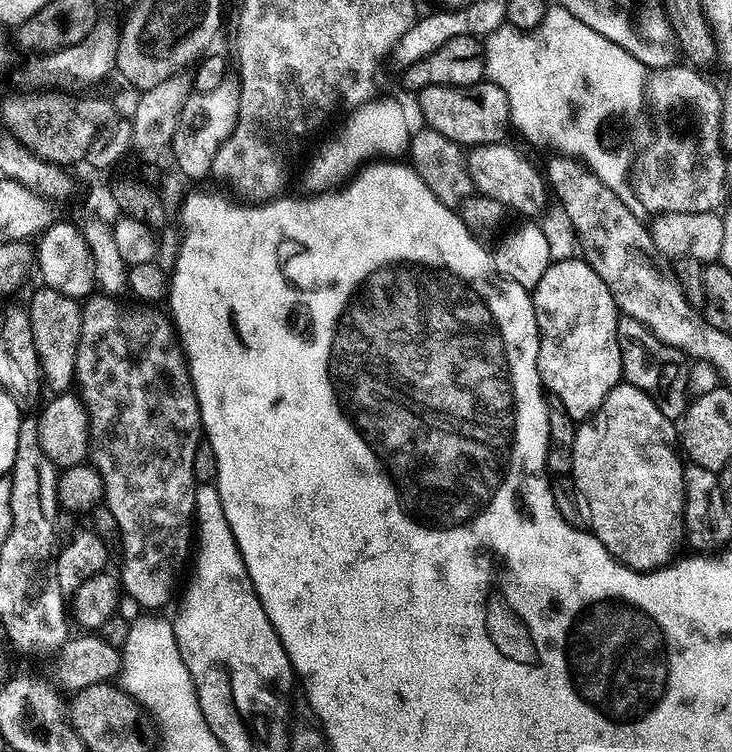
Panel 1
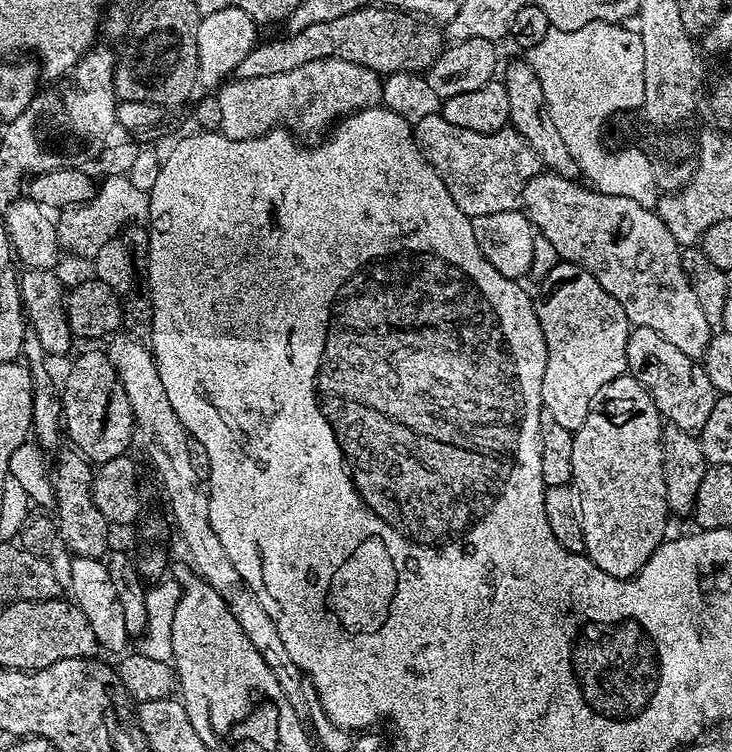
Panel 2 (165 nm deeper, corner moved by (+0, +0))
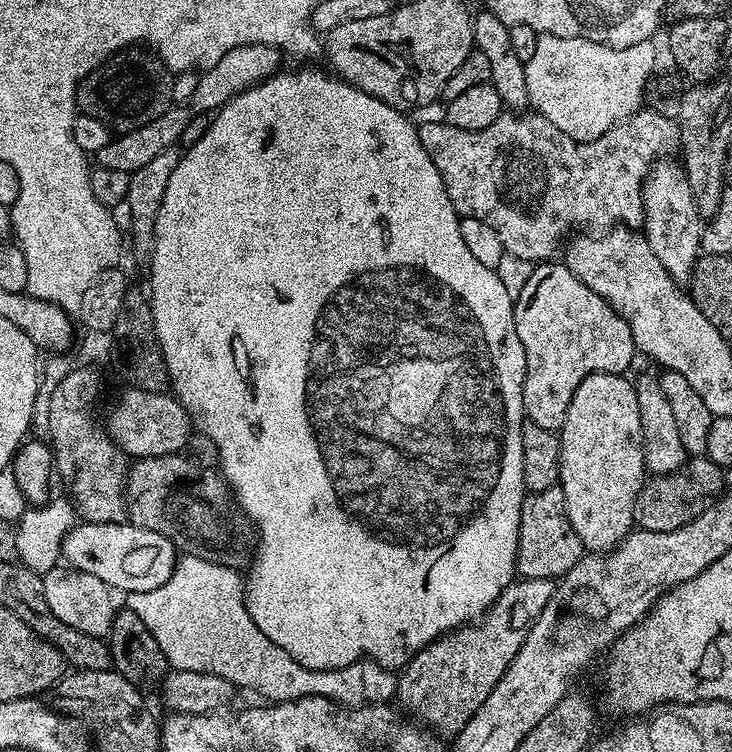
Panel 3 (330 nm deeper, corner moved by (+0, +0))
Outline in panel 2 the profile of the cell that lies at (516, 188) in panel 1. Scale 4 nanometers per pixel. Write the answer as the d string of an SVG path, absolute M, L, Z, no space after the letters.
M542 170L524 188L522 211L539 235L550 240L561 261L576 264L585 270L626 310L629 325L649 328L654 334L662 334L666 342L674 342L682 354L699 361L714 334L706 324L698 304L697 295L691 289L682 270L681 245L676 243L674 234L651 208L638 206L630 198L607 196L576 180L567 180L554 172Z

